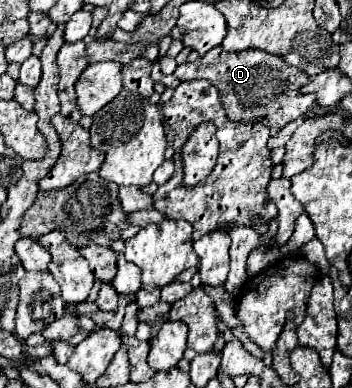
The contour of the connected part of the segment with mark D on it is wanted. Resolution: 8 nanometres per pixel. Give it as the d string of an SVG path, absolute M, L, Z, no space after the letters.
M214 47L204 57L192 51L186 63L178 65L174 75L180 81L192 81L200 77L208 79L220 91L220 101L230 121L236 121L236 123L260 121L266 127L270 127L272 135L276 135L290 121L296 121L298 117L306 115L310 105L314 103L314 97L300 93L300 89L310 81L306 73L302 73L292 65L286 65L282 57L274 57L258 49L228 53L222 47Z

